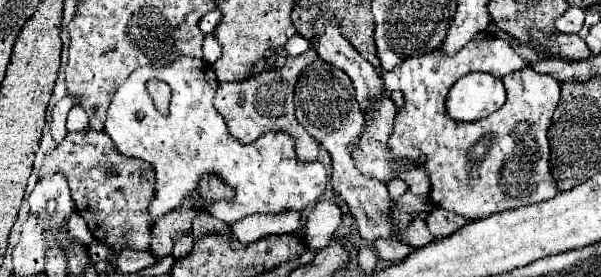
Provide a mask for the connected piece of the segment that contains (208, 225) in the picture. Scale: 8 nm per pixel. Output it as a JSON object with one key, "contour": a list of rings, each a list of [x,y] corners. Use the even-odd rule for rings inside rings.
{"contour":[[[199,213],[192,225],[192,234],[195,240],[201,238],[205,233],[217,230],[217,233],[220,234],[232,234],[231,230],[229,230],[229,226],[217,218],[207,214],[207,213]]]}

